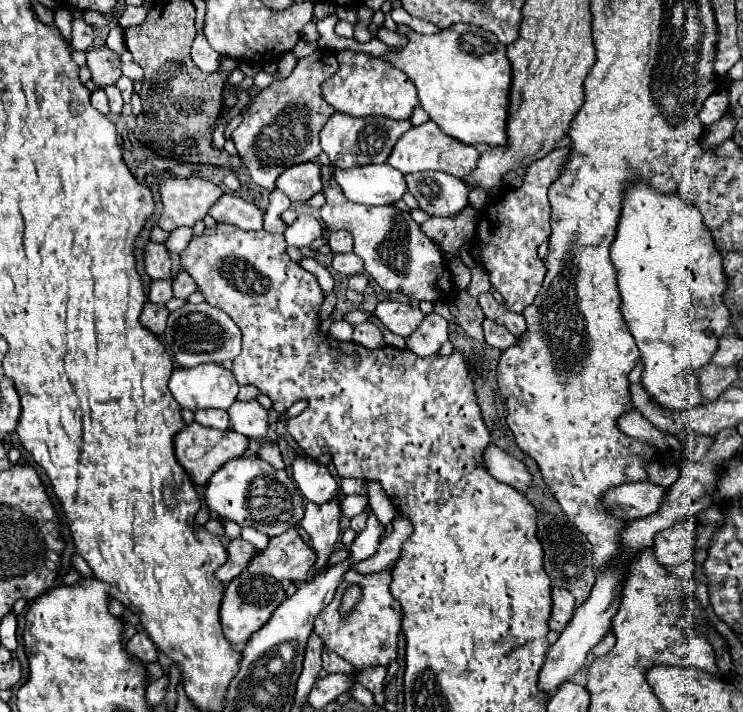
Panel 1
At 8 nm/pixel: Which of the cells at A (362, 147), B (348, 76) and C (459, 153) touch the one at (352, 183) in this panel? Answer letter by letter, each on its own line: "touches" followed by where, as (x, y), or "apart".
A: touches (357, 165)
B: apart
C: touches (395, 168)

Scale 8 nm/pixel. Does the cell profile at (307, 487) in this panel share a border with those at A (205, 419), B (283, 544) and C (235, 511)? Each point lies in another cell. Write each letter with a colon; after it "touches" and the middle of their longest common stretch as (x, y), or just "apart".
A: apart
B: apart
C: touches (295, 483)

